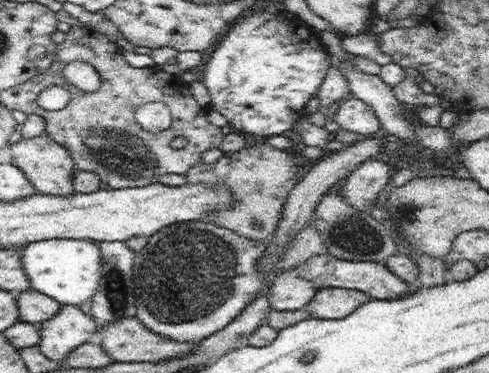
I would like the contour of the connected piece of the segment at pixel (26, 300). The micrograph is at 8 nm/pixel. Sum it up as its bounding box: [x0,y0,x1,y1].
[17,287,62,324]

